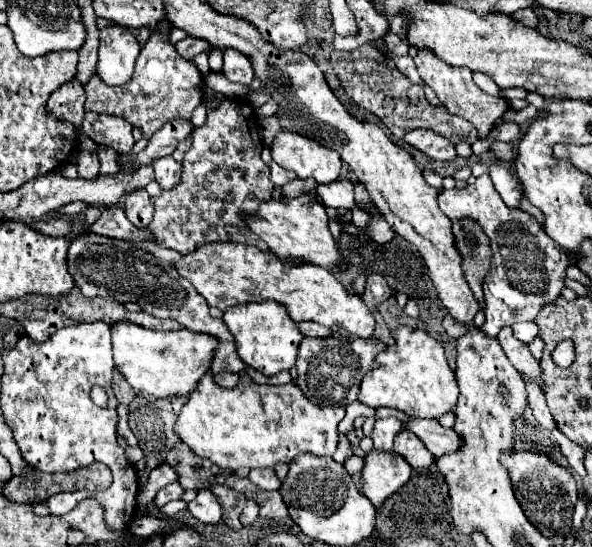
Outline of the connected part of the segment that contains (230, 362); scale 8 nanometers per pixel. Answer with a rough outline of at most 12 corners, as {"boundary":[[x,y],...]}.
{"boundary":[[72,239],[86,297],[134,301],[216,337],[212,373],[242,373],[232,333],[172,265],[126,241]]}

